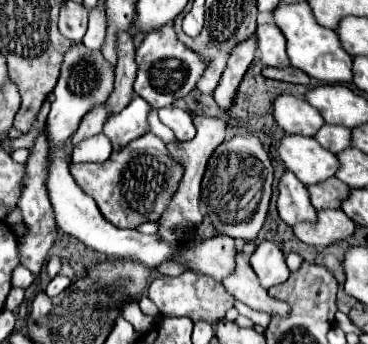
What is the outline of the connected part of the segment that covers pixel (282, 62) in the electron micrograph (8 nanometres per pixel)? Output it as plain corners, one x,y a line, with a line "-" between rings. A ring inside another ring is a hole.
259,25
255,31
259,59
269,67
289,67
285,53
285,37
277,25

